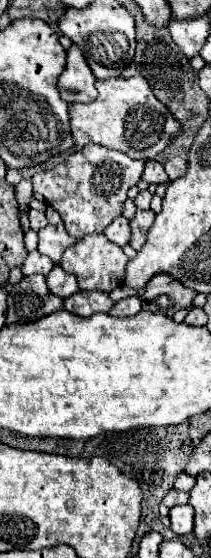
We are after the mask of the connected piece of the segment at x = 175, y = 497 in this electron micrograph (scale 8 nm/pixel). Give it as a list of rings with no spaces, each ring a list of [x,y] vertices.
[[[171,488],[161,502],[163,502],[165,506],[169,506],[169,508],[171,508],[171,506],[179,506],[179,504],[187,504],[187,502],[189,502],[189,492],[181,492],[181,490]]]

